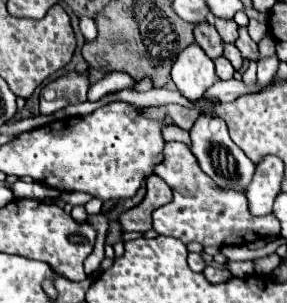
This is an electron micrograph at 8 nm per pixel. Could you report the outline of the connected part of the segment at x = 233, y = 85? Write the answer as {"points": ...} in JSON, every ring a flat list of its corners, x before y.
{"points":[[218,79,212,87,206,89,204,97,214,97,220,103,228,103,228,101,234,101,236,97,240,97,244,93,254,93,254,91,260,91,260,87,256,87,256,85,246,87,242,81,236,81,236,79,228,79,228,81]]}

